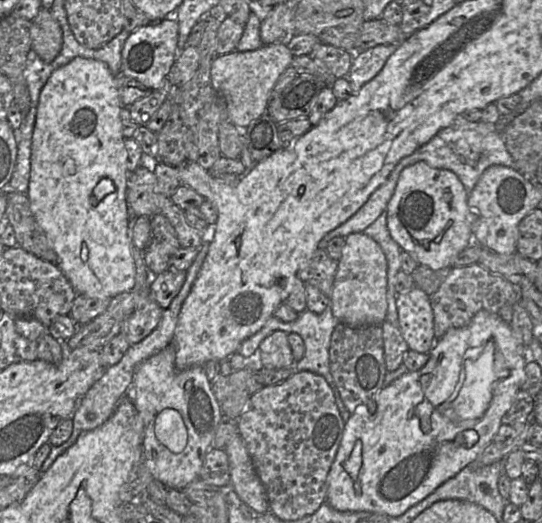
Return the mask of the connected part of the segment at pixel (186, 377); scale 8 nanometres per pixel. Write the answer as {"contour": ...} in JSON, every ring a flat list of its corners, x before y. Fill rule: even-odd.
{"contour":[[170,344,137,367,132,387,126,395,142,416,145,431,142,442,142,461,139,466,133,467,131,478,120,488,120,501,124,503,139,500,146,495,147,486,153,479,160,481,167,488,178,490,182,490,190,482,199,479,205,456,211,448,218,423,223,415,221,404,212,392,211,382,206,376,204,366,193,366,183,371,177,370,175,349],[165,409,178,411,187,428,187,445,180,453,172,453,158,441,155,435,156,418]]}

